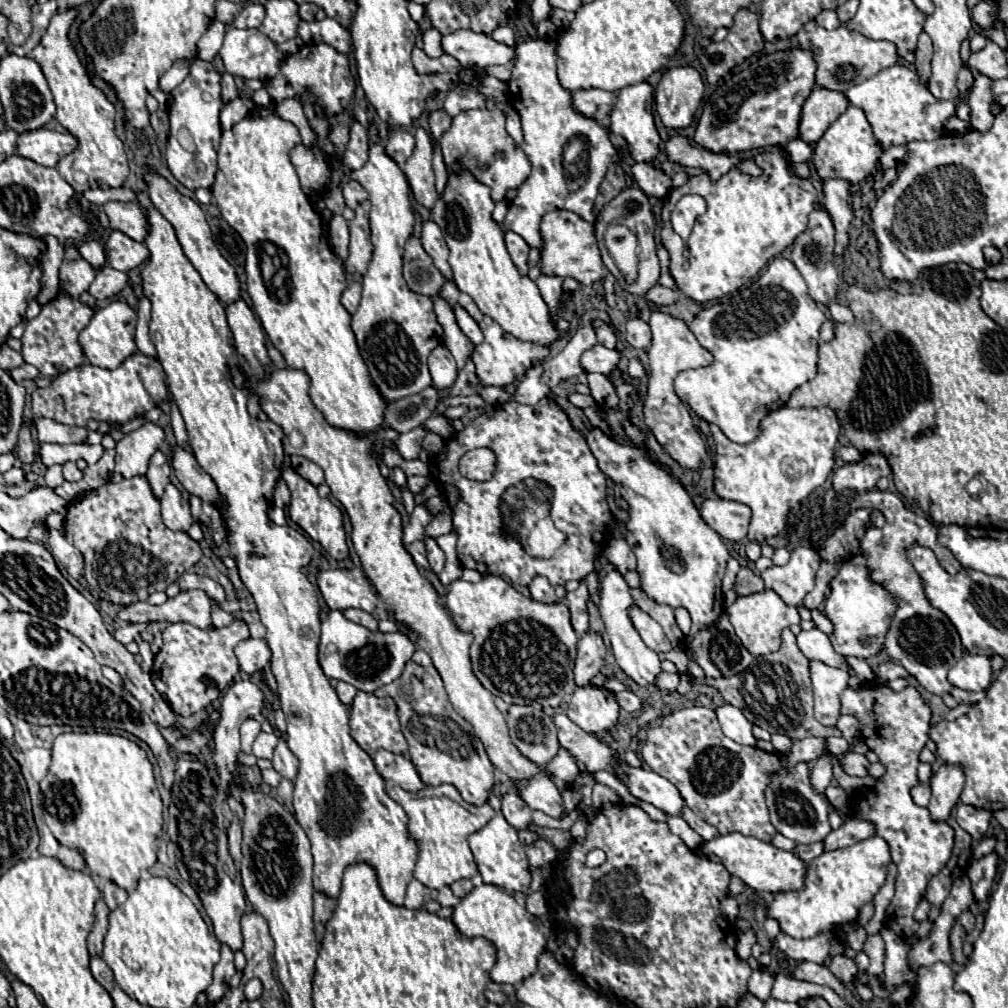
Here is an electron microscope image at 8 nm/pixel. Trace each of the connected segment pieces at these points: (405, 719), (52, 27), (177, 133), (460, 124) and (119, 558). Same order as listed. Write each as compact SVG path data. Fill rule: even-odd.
M409 662L401 678L385 688L379 688L375 694L391 696L395 700L401 732L409 744L409 758L427 786L453 784L465 802L473 806L487 802L489 790L493 786L493 764L481 740L475 736L473 726L459 716L449 702L443 680L435 666L423 668L415 662Z
M77 8L57 10L39 46L29 52L29 56L39 62L49 82L57 104L57 122L71 136L77 138L77 148L57 162L57 170L75 188L75 192L85 192L87 188L121 188L125 186L125 180L129 176L129 164L123 150L123 142L115 134L115 106L107 98L107 94L91 82L85 64L81 62L73 42L69 40L69 28L77 14Z
M195 60L191 66L189 76L171 92L173 104L169 106L169 122L171 134L167 140L167 166L175 180L195 192L197 188L211 188L215 172L217 172L217 148L221 138L219 126L219 110L223 108L221 102L221 86L219 74L215 68L205 60ZM181 132L189 134L191 146L181 146Z
M477 108L463 110L461 114L457 114L453 118L451 128L441 138L441 150L447 166L453 164L453 160L461 160L461 164L465 164L471 172L477 172L477 176L481 176L481 180L489 184L491 198L495 202L505 200L507 190L519 188L531 172L529 158L505 130L505 114L499 108Z
M133 476L121 482L107 482L105 486L75 498L75 502L71 502L67 508L65 538L85 558L83 578L87 580L87 586L91 588L91 592L97 598L119 606L129 606L135 602L135 598L147 600L149 594L157 590L165 590L185 570L197 564L199 558L203 556L197 540L193 540L187 532L169 530L163 524L161 512L159 512L159 498L153 494L149 480L145 476Z

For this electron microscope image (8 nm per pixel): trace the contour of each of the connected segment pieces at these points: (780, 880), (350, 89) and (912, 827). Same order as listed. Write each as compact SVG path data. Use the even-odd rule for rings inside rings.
M729 832L725 836L715 836L713 840L701 842L695 850L697 854L703 854L711 860L721 862L727 872L739 880L743 880L749 888L757 892L785 892L785 890L799 890L805 878L805 864L793 854L775 848L773 844L761 842L751 836L743 836L739 832Z
M305 44L299 52L291 54L285 58L281 70L277 72L277 76L273 80L269 80L269 84L265 84L269 96L273 102L281 102L283 98L297 98L305 92L311 90L317 96L317 104L331 116L333 120L333 128L329 132L329 138L333 140L335 148L337 148L337 158L343 156L345 144L349 142L349 102L353 98L355 92L355 78L351 74L349 68L349 58L347 54L337 52L333 46L329 44Z
M863 684L859 688L845 688L845 692L841 694L841 714L849 714L859 720L863 742L877 754L879 762L885 766L885 774L877 778L871 796L853 798L853 818L871 822L877 836L881 836L891 848L891 860L897 864L899 876L895 884L895 896L887 906L885 916L887 924L897 934L905 934L911 942L917 930L913 912L925 894L929 878L947 864L953 848L953 828L947 826L947 822L935 824L929 816L929 810L917 806L909 794L909 790L919 784L919 752L929 740L927 732L931 726L931 708L913 686L907 686L901 692L893 692L887 686L869 688L867 684Z

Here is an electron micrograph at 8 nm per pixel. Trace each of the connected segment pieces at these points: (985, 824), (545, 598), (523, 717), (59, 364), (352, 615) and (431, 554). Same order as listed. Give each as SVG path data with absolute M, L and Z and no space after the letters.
M957 804L955 812L953 812L957 824L967 830L975 840L983 838L983 834L989 828L991 822L991 812L983 810L983 808L973 808L973 806L965 806L965 804Z
M535 576L533 582L529 584L529 592L533 596L533 600L537 602L543 602L543 604L553 604L553 602L559 602L559 598L555 596L555 590L553 586L543 578L543 576Z
M511 706L507 714L509 734L517 750L533 764L545 768L557 754L557 728L553 720L533 706Z
M65 294L57 296L49 304L45 304L41 308L39 316L25 324L25 334L21 338L21 342L23 342L21 354L23 354L25 362L33 364L47 378L53 378L65 370L81 366L85 356L81 352L77 336L85 328L85 324L89 324L91 316L93 316L93 308L89 308L89 306L81 304L79 300L73 300Z
M345 610L343 612L343 616L347 618L347 620L351 620L351 622L355 622L355 624L361 624L361 626L365 626L367 630L371 630L371 632L377 632L377 620L369 614L369 612L363 612L363 610Z
M425 538L425 546L427 546L427 560L431 566L431 572L441 574L441 570L445 566L445 554L441 552L441 548L437 546L437 542L433 538Z

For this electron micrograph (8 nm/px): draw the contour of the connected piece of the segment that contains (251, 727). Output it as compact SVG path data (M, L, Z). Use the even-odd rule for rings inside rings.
M245 720L243 724L241 724L241 750L243 752L251 752L251 744L253 744L253 740L257 738L257 734L261 732L261 724L257 722L257 720Z

